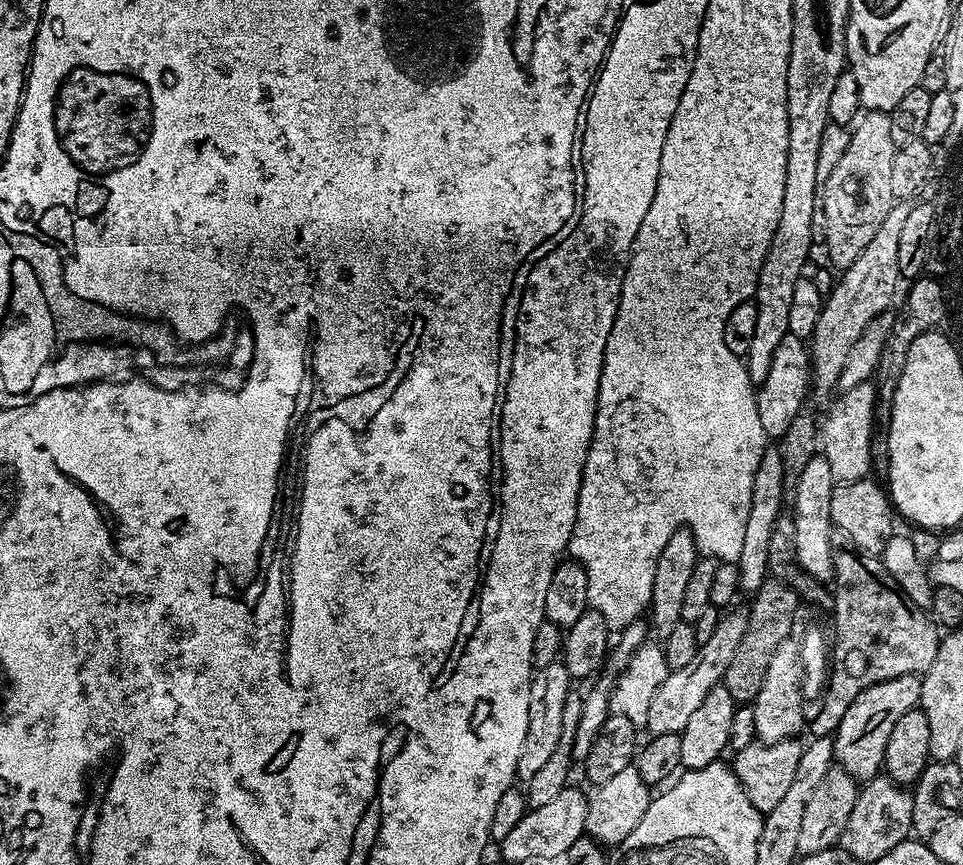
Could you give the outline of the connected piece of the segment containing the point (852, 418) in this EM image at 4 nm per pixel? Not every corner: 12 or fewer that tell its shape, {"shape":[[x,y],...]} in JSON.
{"shape":[[876,385],[843,389],[824,424],[834,478],[865,479]]}

